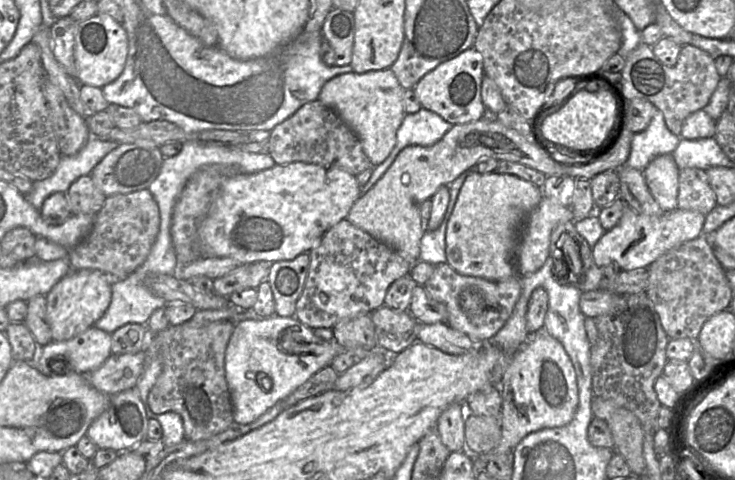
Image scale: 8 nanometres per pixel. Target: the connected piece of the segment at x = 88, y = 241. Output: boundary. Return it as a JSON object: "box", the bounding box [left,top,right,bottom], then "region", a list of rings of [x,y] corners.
{"box":[68,189,160,283],"region":[[[148,189],[107,197],[95,216],[88,236],[70,250],[68,261],[72,270],[98,270],[112,277],[112,283],[126,279],[143,265],[160,228],[159,208]]]}

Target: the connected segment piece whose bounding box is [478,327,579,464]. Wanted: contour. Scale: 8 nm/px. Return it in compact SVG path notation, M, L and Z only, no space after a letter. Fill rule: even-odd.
M542 327L530 337L525 345L511 358L500 384L502 398L501 439L498 445L486 454L478 455L488 464L497 455L513 451L531 433L546 428L563 427L571 422L578 407L578 387L571 359L562 344Z

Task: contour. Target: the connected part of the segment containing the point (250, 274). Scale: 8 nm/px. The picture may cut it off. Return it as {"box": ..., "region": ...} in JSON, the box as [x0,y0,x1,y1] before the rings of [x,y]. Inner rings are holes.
{"box":[213,261,272,296],"region":[[[258,261],[243,264],[229,274],[213,280],[213,292],[220,296],[230,296],[232,293],[245,289],[257,289],[267,280],[272,263]]]}

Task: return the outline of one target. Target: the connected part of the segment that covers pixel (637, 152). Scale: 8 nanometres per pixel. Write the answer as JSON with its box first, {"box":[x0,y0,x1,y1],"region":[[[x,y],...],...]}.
{"box":[626,110,680,171],"region":[[[657,110],[649,126],[634,134],[626,165],[643,171],[655,157],[672,154],[679,142],[680,136],[668,129],[662,112]]]}

